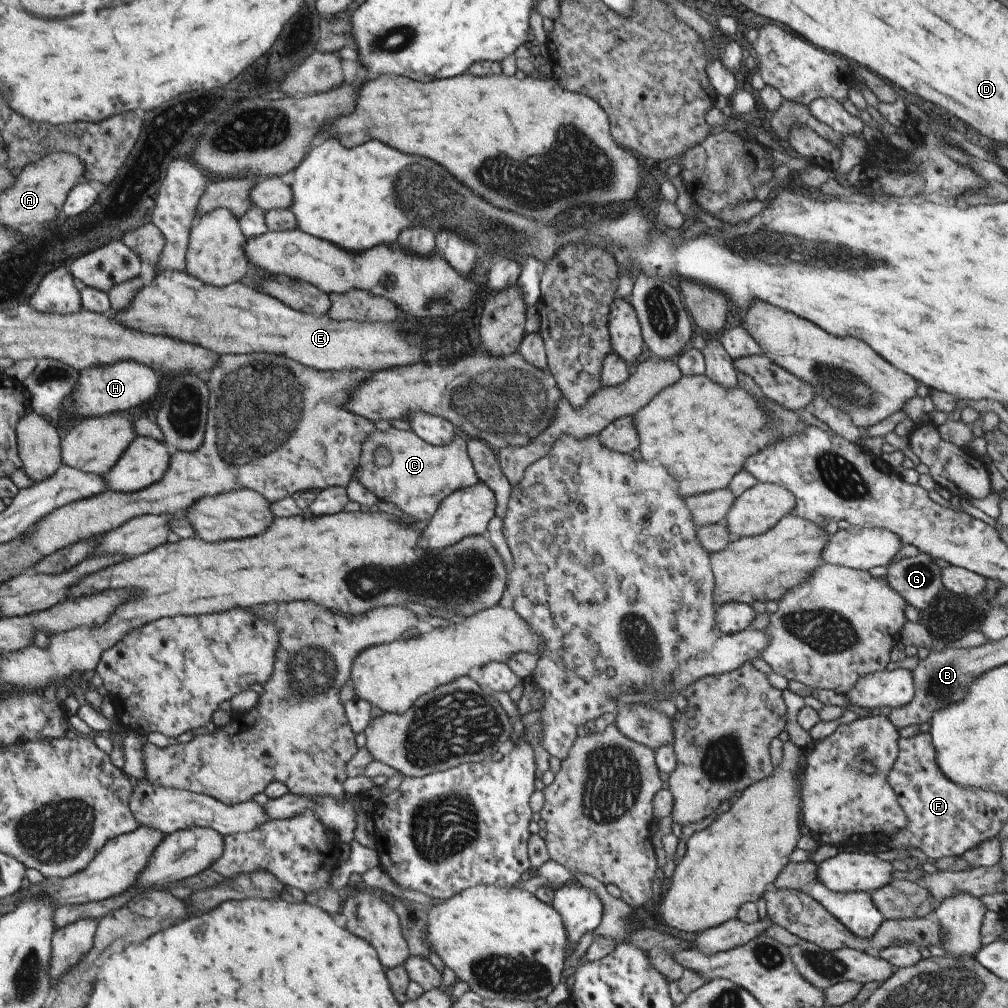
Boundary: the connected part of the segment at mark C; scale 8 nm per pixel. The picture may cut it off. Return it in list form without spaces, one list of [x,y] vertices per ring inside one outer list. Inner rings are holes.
[[[391,427],[386,432],[374,430],[362,444],[362,451],[357,466],[359,482],[368,488],[368,491],[374,492],[379,501],[393,502],[399,506],[401,512],[411,514],[415,521],[431,518],[439,503],[453,491],[470,487],[479,481],[473,470],[471,461],[466,453],[466,443],[461,438],[455,436],[451,444],[435,446],[421,440],[413,431],[402,431]],[[383,447],[391,455],[391,464],[384,467],[375,466],[373,462],[374,452]]]

